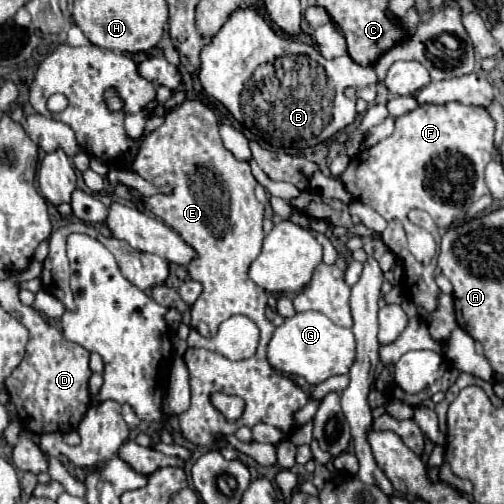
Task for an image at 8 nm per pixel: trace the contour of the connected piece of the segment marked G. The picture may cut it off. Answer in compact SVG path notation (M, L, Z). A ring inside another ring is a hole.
M299 312L275 328L267 346L267 362L275 370L287 376L303 376L315 386L335 374L349 372L355 362L355 336L349 328L335 326L321 312Z

